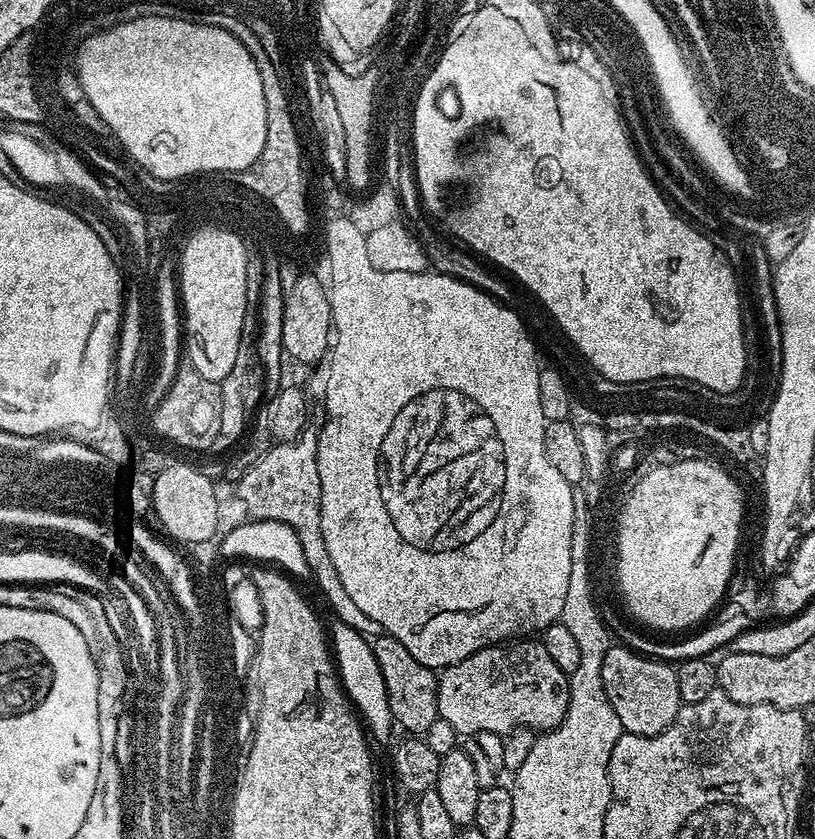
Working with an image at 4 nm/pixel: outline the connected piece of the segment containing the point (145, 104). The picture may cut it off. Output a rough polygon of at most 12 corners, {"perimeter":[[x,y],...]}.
{"perimeter":[[147,19],[88,40],[88,97],[160,176],[266,144],[235,31]]}

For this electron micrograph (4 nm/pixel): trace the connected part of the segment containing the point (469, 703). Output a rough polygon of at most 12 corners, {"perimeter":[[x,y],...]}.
{"perimeter":[[543,642],[484,648],[438,676],[461,737],[543,734],[570,680]]}

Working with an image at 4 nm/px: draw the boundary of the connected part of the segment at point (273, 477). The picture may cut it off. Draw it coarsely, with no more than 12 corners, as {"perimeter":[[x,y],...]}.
{"perimeter":[[276,444],[238,482],[251,519],[320,516],[313,445]]}

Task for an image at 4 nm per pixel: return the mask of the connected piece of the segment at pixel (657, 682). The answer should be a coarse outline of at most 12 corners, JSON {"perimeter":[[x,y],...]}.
{"perimeter":[[625,646],[602,666],[625,732],[662,734],[682,711],[677,669]]}

